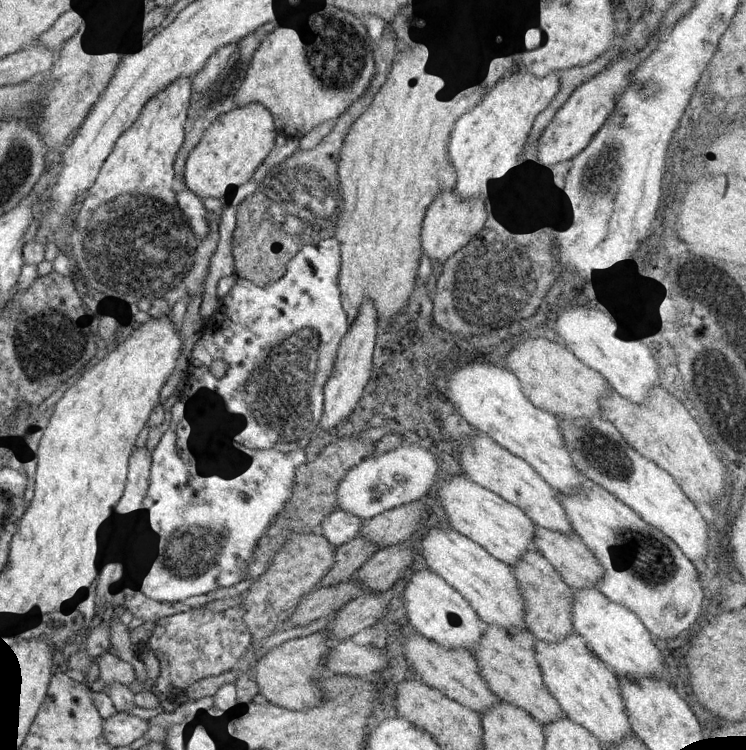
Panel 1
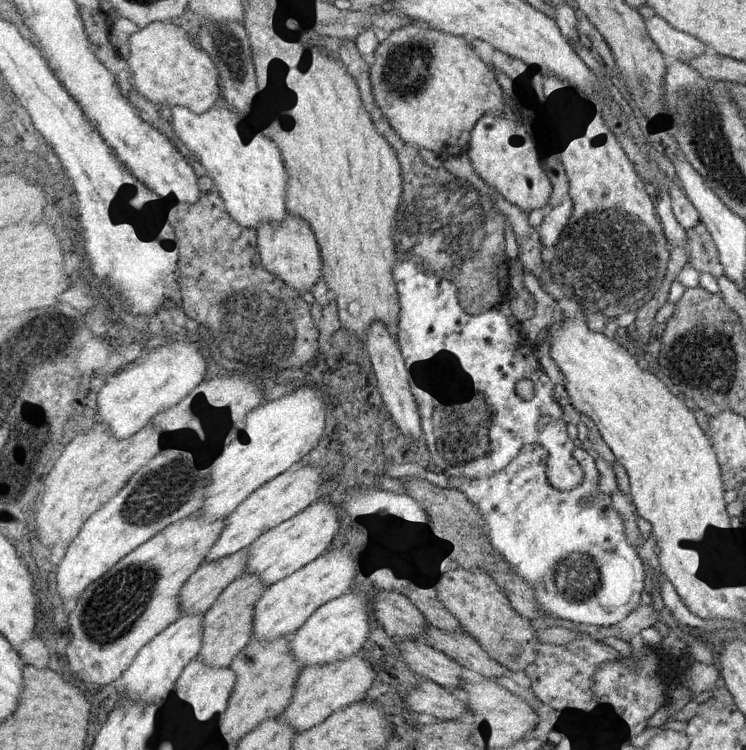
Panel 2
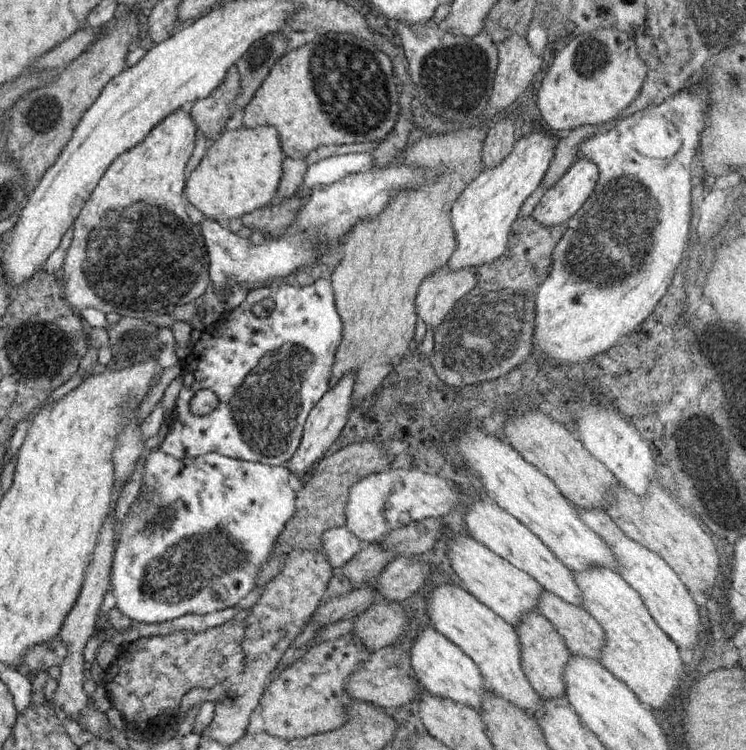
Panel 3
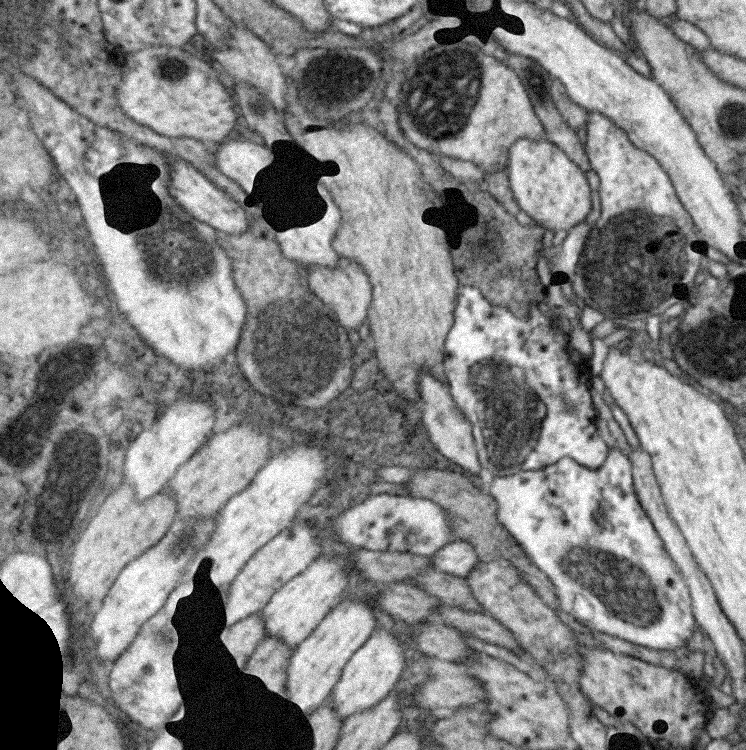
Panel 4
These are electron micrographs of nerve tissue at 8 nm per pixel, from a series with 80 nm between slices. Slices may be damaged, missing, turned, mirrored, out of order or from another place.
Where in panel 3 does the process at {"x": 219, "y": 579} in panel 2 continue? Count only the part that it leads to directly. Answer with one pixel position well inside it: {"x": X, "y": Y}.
{"x": 580, "y": 635}

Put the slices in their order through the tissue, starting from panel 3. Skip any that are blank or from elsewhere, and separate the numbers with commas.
3, 4, 1, 2

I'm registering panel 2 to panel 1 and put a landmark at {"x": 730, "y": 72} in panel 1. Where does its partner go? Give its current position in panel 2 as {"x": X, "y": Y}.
{"x": 2, "y": 124}

